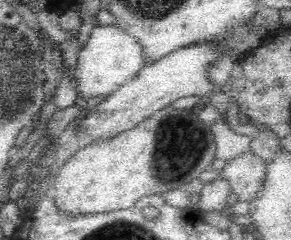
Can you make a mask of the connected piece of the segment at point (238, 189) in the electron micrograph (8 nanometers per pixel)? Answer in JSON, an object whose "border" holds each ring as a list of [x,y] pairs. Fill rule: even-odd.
{"border":[[[248,149],[238,156],[226,158],[223,162],[217,165],[217,177],[228,182],[228,185],[231,187],[231,192],[238,197],[238,200],[249,202],[253,199],[253,195],[260,187],[263,180],[265,161],[252,154]]]}

